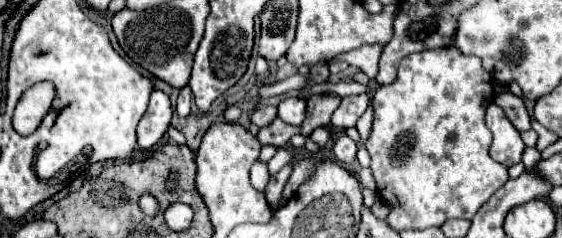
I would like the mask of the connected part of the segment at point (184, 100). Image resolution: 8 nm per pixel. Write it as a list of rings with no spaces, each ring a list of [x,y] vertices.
[[[181,89],[179,99],[177,99],[177,113],[179,113],[179,117],[187,117],[189,111],[191,111],[191,91]]]

